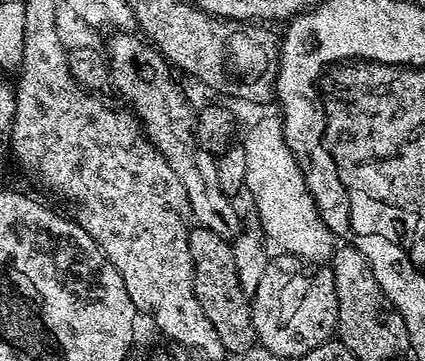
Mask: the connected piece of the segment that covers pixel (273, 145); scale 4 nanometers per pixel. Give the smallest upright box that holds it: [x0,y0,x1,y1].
[242,118,334,264]

